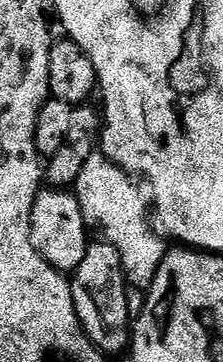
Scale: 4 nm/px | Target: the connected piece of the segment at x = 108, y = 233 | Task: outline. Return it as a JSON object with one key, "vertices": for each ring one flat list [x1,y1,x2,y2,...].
{"vertices":[[95,153,88,157,84,169,80,169,80,177,75,181,72,190,80,201,80,209,87,224,91,228,98,227,102,234,99,236,112,244,116,253,120,253,127,284,131,288,148,289,154,284,156,273,166,256,168,243,156,230,148,214,147,196,144,191,142,196,141,189,134,183,137,183,135,176,121,171,105,155]]}

